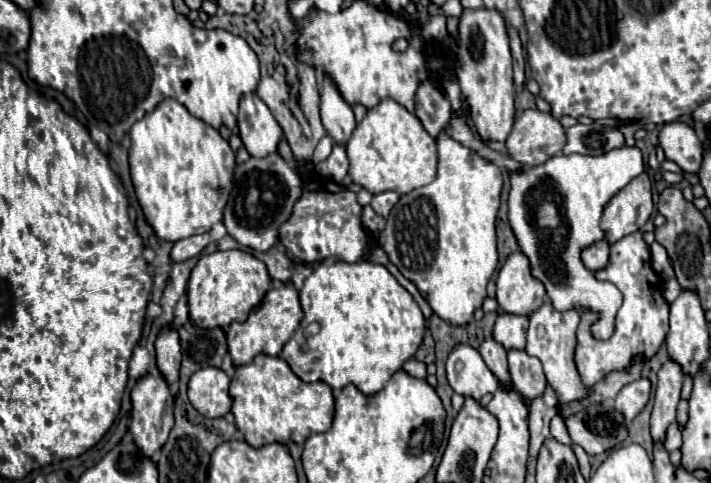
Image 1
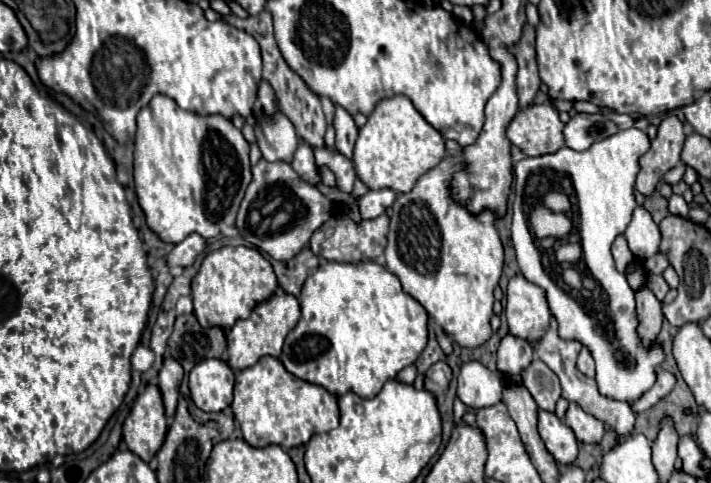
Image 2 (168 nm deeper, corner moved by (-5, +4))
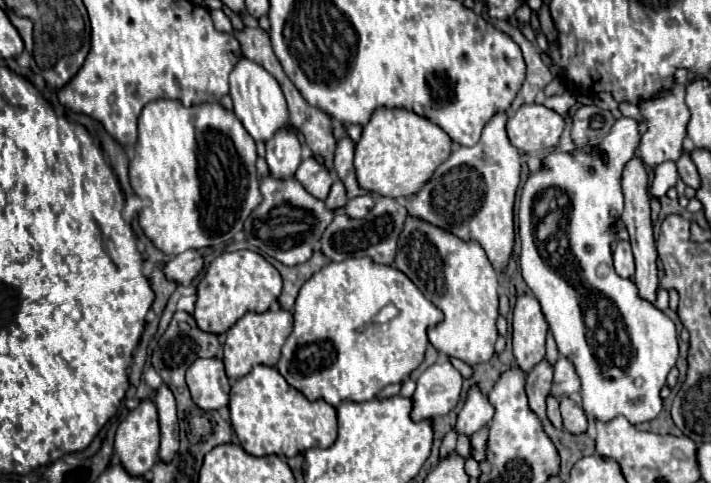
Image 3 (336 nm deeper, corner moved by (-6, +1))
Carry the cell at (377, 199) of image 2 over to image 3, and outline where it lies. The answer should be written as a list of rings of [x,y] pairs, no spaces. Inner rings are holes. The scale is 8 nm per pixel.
[[[365,195],[365,197],[349,199],[347,205],[345,205],[345,215],[351,217],[351,219],[363,219],[363,217],[371,211],[373,203],[375,203],[373,195]]]

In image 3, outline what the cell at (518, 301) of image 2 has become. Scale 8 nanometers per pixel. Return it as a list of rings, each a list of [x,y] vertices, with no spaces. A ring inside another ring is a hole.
[[[521,295],[513,309],[513,355],[517,367],[529,373],[545,357],[545,335],[549,325],[533,295]]]

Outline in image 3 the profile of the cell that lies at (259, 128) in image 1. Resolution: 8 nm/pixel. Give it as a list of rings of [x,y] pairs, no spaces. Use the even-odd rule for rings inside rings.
[[[279,129],[269,141],[265,141],[267,145],[267,165],[273,177],[293,177],[297,167],[301,165],[301,143],[299,139],[285,131]]]

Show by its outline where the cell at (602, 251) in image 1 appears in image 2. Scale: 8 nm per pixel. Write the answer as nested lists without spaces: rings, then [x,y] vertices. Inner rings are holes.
[[[618,236],[612,244],[612,256],[614,256],[614,262],[616,262],[616,270],[618,272],[624,272],[624,268],[628,266],[628,262],[634,258],[628,244],[626,244],[626,238],[624,236]]]

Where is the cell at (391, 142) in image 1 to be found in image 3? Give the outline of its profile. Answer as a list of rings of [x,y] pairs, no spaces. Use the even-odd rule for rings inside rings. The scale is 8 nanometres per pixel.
[[[379,107],[371,121],[363,127],[361,141],[355,145],[355,173],[359,187],[387,197],[411,197],[435,169],[451,153],[451,137],[435,123],[419,117],[407,109],[385,109]]]

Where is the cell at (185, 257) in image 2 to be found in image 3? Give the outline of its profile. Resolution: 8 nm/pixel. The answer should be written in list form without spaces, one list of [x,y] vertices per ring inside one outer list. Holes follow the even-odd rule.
[[[191,249],[185,253],[175,255],[163,269],[165,277],[169,281],[175,281],[179,285],[189,285],[203,269],[203,257],[199,251]]]

